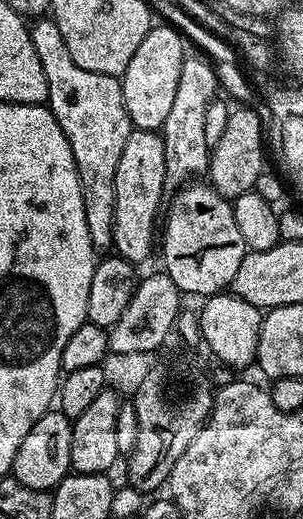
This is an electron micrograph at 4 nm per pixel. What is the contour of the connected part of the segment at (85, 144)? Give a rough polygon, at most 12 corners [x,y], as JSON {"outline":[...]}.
{"outline":[[52,18],[29,25],[95,249],[114,242],[132,130],[119,77],[80,70]]}

